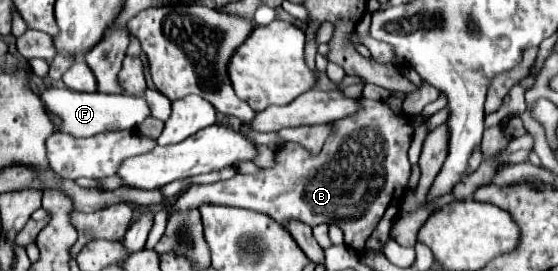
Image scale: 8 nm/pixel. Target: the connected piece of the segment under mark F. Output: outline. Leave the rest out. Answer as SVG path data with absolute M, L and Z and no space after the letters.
M50 87L44 89L40 93L40 99L48 111L48 115L56 115L62 121L62 129L56 131L64 131L72 137L92 137L96 133L104 133L104 131L120 131L120 129L136 129L140 127L140 123L150 117L150 109L146 105L146 101L142 97L132 97L132 95L106 95L106 93L78 93L78 91L70 91L66 87Z

